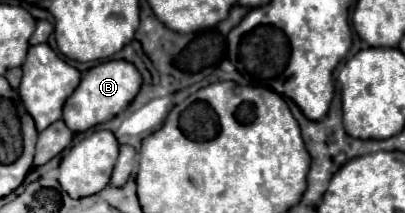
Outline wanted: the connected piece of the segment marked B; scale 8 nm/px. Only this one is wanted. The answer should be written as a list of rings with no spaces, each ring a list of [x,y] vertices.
[[[109,60],[109,62],[97,64],[91,70],[87,70],[81,84],[75,88],[75,94],[67,98],[63,106],[63,122],[73,132],[85,132],[97,124],[103,124],[115,118],[117,114],[121,114],[137,96],[139,88],[141,88],[141,74],[131,62]]]

